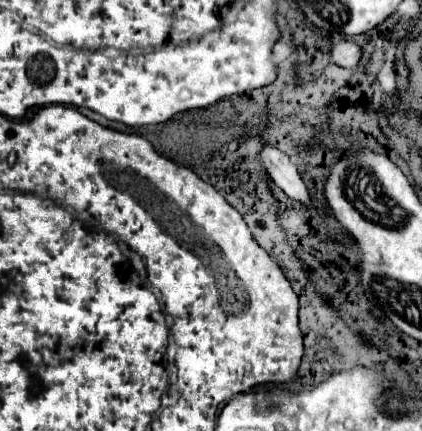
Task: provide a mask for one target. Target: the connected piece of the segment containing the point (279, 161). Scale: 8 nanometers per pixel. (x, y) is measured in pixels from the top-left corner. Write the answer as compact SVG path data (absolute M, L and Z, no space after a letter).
M266 146L260 152L260 160L266 166L266 170L268 170L270 178L274 180L274 184L288 198L300 202L304 208L312 206L312 200L310 200L310 194L308 194L308 188L306 188L302 176L298 174L296 166L292 164L292 160L284 152L280 152L280 150L272 148L272 146Z

